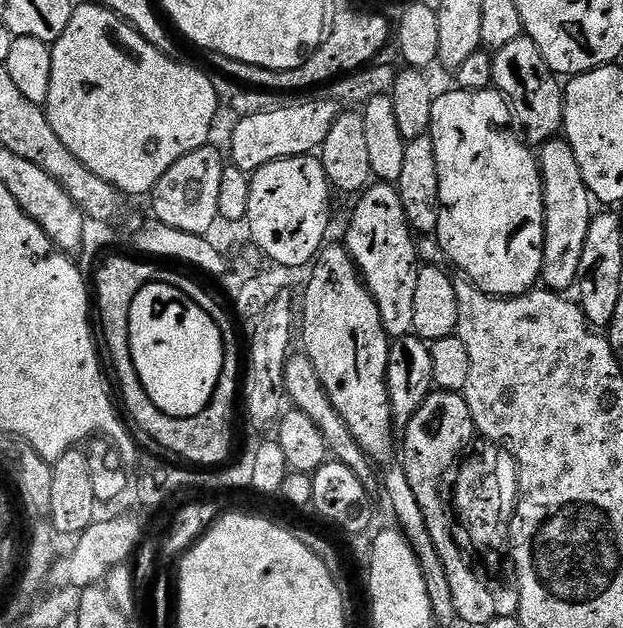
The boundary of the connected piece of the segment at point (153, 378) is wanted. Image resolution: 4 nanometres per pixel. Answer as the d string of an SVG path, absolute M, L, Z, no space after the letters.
M164 280L143 285L132 300L130 313L130 358L136 364L136 372L152 396L152 404L168 416L193 420L212 400L222 375L226 359L226 344L220 328L200 304L196 304L178 286L170 286Z

